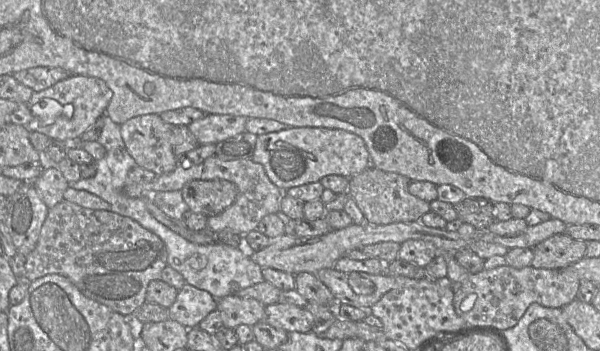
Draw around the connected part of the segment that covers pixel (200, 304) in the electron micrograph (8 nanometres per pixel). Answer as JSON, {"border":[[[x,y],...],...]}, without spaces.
{"border":[[[188,283],[178,290],[178,295],[168,308],[169,318],[187,329],[198,327],[212,311],[217,309],[218,300],[209,292],[198,289]]]}

